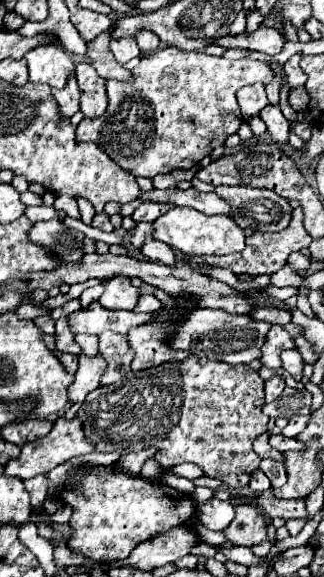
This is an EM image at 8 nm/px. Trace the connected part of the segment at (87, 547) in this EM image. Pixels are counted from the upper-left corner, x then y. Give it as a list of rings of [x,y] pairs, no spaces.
[[[89,467],[81,489],[65,487],[59,497],[73,507],[69,547],[95,561],[127,559],[141,541],[169,531],[175,525],[187,525],[195,517],[195,503],[189,495],[163,483],[147,483],[141,477],[117,473],[113,467]]]

